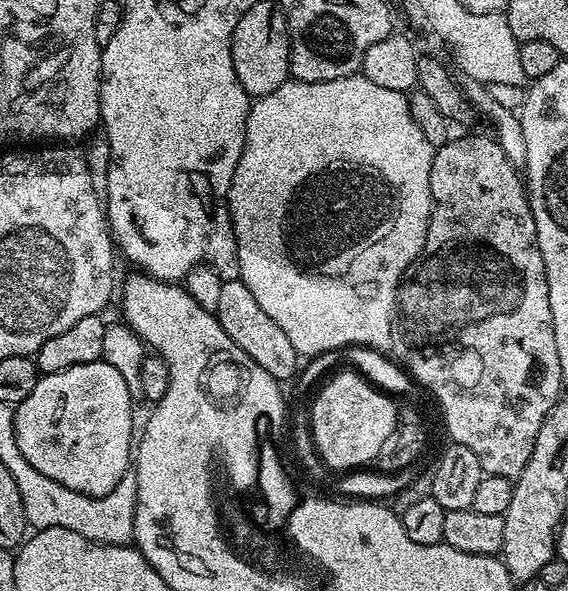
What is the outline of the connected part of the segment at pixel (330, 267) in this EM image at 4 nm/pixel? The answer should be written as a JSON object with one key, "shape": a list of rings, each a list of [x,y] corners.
{"shape":[[[361,74],[336,78],[332,82],[304,82],[291,78],[272,90],[272,94],[257,97],[251,103],[250,113],[244,123],[246,141],[240,162],[236,162],[236,170],[232,174],[229,199],[234,239],[238,247],[236,272],[244,286],[252,290],[257,304],[264,309],[264,314],[268,314],[268,318],[272,318],[272,322],[276,322],[280,330],[284,330],[299,357],[316,357],[322,352],[346,350],[353,345],[389,349],[398,283],[407,268],[422,255],[432,206],[430,175],[434,148],[424,138],[424,130],[420,130],[420,126],[416,126],[412,118],[407,93],[376,86],[376,82],[368,82],[368,78]]]}

